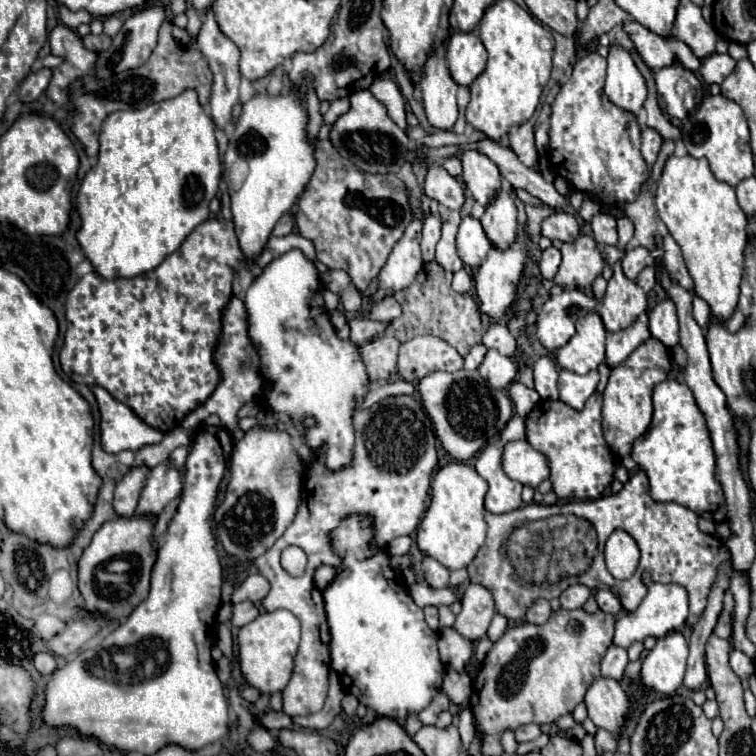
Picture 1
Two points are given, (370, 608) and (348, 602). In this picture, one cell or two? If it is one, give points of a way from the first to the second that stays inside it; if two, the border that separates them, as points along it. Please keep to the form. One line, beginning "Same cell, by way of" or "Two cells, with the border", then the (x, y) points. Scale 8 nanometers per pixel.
Same cell, by way of (359, 608)

